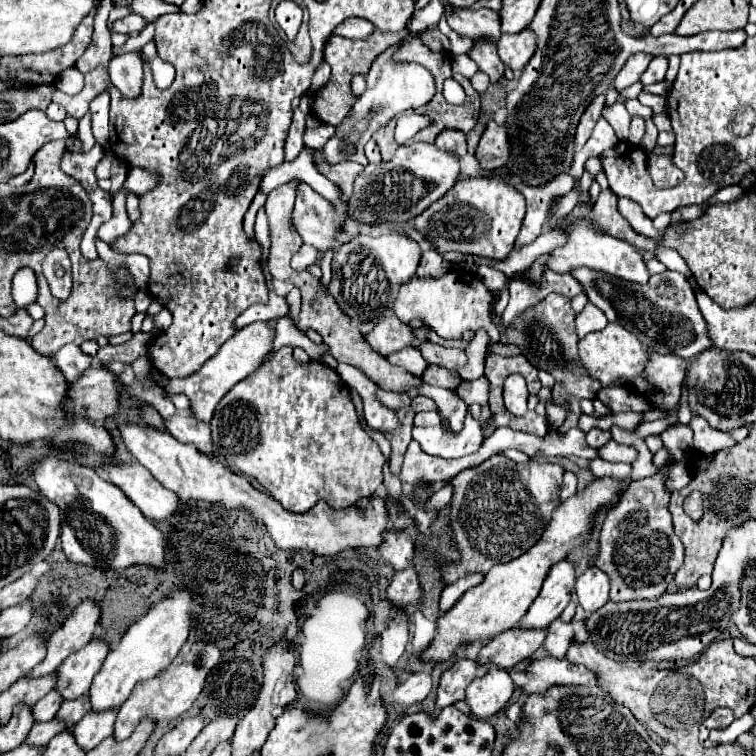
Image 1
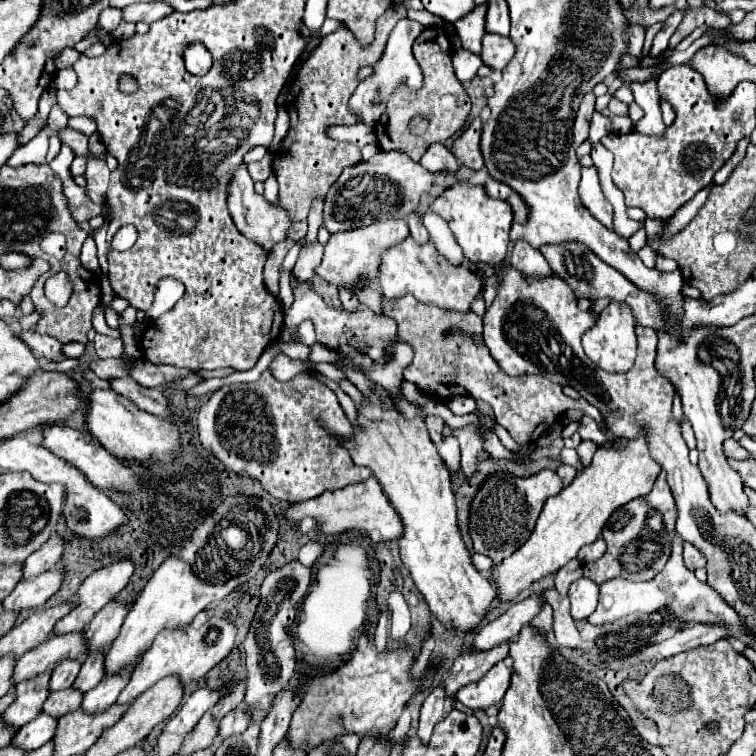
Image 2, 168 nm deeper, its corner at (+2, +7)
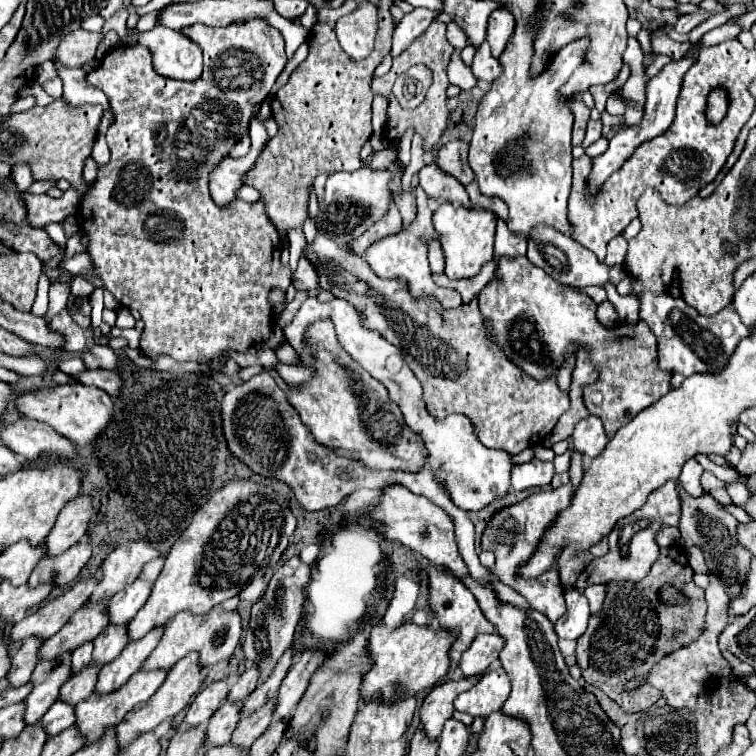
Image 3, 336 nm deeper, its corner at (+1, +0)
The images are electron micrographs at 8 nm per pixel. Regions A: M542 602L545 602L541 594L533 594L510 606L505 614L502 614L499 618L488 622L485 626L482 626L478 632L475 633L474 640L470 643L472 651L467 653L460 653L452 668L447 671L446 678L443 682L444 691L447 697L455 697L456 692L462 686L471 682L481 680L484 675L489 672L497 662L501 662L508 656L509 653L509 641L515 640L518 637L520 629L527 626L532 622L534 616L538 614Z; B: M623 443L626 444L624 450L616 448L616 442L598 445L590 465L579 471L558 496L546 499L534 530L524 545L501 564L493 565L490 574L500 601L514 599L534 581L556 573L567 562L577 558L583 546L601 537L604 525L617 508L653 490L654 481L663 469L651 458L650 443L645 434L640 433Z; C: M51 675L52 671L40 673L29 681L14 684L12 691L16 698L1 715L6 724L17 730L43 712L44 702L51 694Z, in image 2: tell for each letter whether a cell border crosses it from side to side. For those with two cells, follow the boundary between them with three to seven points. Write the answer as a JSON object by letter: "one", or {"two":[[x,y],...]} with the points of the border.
{"A":{"two":[[508,642],[502,641],[485,651],[472,651]]},"B":"one","C":"one"}

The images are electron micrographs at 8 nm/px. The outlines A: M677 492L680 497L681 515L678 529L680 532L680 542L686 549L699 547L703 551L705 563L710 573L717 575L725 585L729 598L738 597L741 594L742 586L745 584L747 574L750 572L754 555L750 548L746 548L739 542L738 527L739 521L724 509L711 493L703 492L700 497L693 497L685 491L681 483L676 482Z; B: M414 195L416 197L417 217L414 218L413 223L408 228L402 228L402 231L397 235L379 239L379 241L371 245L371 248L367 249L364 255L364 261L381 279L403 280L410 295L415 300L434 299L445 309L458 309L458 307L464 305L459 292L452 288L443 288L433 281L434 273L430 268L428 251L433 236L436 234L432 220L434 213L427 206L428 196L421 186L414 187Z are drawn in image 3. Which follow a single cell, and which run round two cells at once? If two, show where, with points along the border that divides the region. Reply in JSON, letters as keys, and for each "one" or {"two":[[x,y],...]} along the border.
{"A":"one","B":"one"}

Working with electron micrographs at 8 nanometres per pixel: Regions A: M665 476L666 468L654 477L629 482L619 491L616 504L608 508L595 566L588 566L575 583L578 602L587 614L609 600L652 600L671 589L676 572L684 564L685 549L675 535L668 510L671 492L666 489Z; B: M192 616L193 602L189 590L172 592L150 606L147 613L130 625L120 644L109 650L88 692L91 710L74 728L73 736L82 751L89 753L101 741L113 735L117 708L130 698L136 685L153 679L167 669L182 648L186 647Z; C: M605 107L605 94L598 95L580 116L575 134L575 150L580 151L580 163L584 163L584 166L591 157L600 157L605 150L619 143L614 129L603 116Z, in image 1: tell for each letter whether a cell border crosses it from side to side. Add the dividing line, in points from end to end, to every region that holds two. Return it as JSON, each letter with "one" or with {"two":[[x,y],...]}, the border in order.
{"A":{"two":[[594,566],[600,568],[608,576],[609,599]]},"B":{"two":[[116,708],[109,708],[99,712],[93,712],[91,709]]},"C":{"two":[[602,114],[595,122],[587,140],[578,149]]}}

